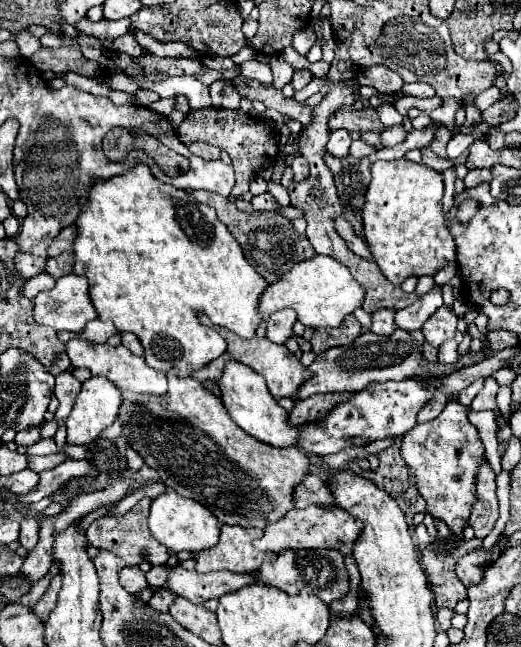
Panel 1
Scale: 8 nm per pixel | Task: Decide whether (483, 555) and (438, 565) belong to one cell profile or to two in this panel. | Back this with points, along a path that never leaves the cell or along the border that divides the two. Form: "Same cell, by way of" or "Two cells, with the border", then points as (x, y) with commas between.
Two cells, with the border (468, 589), (458, 579), (455, 568), (461, 558), (483, 547)

